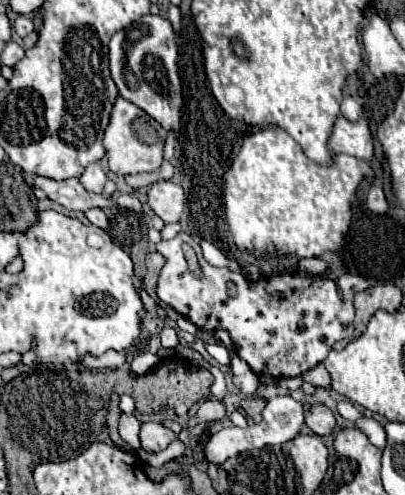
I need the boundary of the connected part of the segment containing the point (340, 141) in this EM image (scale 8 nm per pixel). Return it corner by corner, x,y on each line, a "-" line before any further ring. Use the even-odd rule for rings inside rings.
339,115
327,145
333,153
347,153
357,159
369,161
373,157
373,143
367,119
361,117
357,123
351,123

